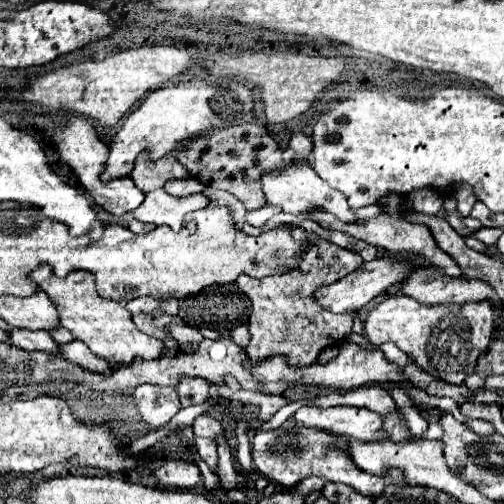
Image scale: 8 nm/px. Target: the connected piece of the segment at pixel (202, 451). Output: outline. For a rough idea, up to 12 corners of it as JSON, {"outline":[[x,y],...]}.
{"outline":[[196,438],[200,458],[214,472],[218,444]]}

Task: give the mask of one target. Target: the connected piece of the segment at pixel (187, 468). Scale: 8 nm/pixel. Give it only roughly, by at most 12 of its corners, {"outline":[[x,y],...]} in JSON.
{"outline":[[168,460],[154,472],[160,486],[192,488],[200,468]]}

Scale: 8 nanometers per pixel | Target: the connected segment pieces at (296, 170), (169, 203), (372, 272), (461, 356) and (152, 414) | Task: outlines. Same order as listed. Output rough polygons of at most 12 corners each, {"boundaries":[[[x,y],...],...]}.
{"boundaries":[[[306,162],[262,176],[268,204],[308,218],[358,222],[346,198]],[[164,188],[148,192],[132,210],[140,222],[188,228],[186,214],[206,208],[204,194],[174,198]],[[374,258],[318,288],[316,302],[346,314],[402,282],[412,268]],[[388,296],[364,322],[424,372],[462,384],[488,350],[490,302],[438,324],[410,296]],[[142,384],[134,404],[150,426],[164,426],[180,410],[176,388]]]}

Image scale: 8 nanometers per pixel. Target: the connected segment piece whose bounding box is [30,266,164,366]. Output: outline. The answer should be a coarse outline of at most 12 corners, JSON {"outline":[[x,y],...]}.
{"outline":[[40,266],[30,278],[60,324],[90,350],[128,366],[160,358],[122,302],[100,298],[90,272],[66,278]]}

